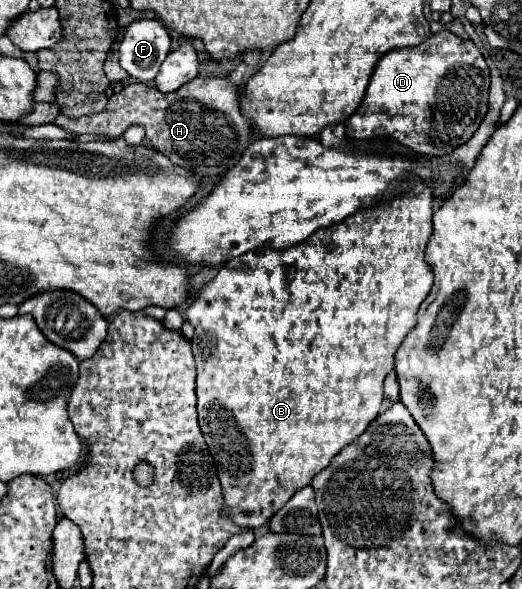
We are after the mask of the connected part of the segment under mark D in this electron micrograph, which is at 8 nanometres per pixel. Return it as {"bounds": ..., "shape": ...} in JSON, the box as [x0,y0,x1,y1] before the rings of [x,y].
{"bounds":[347,30,489,156],"shape":[[[439,30],[437,34],[431,34],[423,44],[415,48],[391,50],[379,60],[361,106],[347,122],[347,134],[349,138],[357,140],[393,138],[415,154],[447,156],[449,152],[465,144],[473,136],[473,132],[477,132],[487,112],[489,86],[489,68],[479,48],[471,40],[463,40],[451,30]]]}

